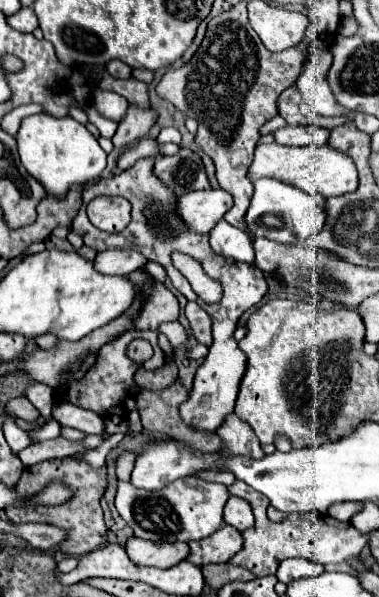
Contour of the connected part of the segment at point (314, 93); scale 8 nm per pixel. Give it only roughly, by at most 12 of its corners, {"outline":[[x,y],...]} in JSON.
{"outline":[[317,50],[295,84],[321,116],[347,114],[327,84],[333,56]]}

